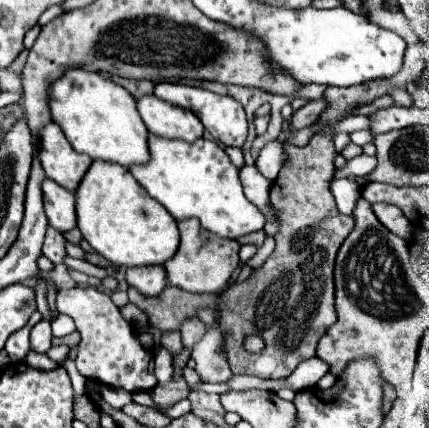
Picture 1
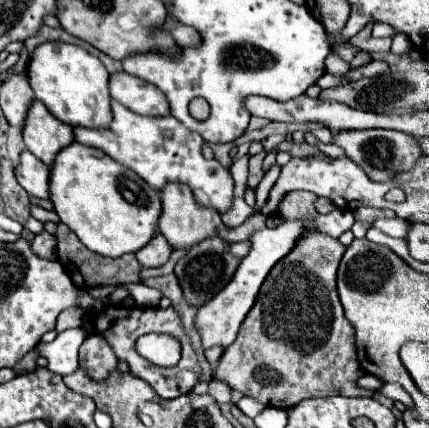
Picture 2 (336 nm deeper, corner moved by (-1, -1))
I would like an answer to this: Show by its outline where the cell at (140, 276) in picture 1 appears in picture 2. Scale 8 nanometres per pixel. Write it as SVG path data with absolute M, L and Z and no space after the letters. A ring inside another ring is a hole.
M161 233L155 235L155 241L149 241L147 249L139 249L137 261L141 263L141 267L161 267L167 263L169 255L171 255L171 247L167 245L165 237Z

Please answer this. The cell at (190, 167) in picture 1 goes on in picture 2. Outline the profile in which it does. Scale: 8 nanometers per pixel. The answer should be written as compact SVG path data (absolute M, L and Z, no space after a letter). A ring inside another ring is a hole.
M111 101L113 121L105 129L85 129L75 127L75 141L87 147L101 149L121 165L133 169L143 181L147 181L155 191L161 191L169 183L183 183L191 189L195 201L201 207L215 209L217 213L225 213L233 207L233 177L227 167L223 167L217 159L205 159L201 153L203 137L199 133L187 129L175 117L143 117L127 107Z

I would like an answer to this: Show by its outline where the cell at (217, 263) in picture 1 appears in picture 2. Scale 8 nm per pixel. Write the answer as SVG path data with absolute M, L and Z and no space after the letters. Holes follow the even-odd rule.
M169 183L167 189L163 189L163 213L161 213L161 219L159 219L159 233L167 239L167 243L173 247L173 249L189 249L205 239L211 239L211 237L219 237L227 243L237 243L237 241L247 241L251 237L251 233L259 227L259 225L265 225L267 223L267 217L257 211L253 213L243 225L235 227L235 229L229 229L225 227L225 223L221 221L221 215L215 213L215 209L203 209L195 203L191 191L185 187L185 185L179 185L179 183Z

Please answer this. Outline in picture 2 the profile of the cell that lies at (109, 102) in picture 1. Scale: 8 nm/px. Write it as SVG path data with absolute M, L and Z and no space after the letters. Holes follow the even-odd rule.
M49 41L39 45L27 67L29 85L39 101L45 103L51 115L71 127L107 127L111 123L111 95L109 95L109 73L105 65L87 53L83 47Z

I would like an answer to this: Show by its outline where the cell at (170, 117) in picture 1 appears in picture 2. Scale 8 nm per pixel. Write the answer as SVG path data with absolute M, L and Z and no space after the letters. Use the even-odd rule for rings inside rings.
M115 73L109 79L111 97L135 111L137 115L151 117L167 117L167 97L155 89L155 85L139 81L139 77L131 77L129 73Z

